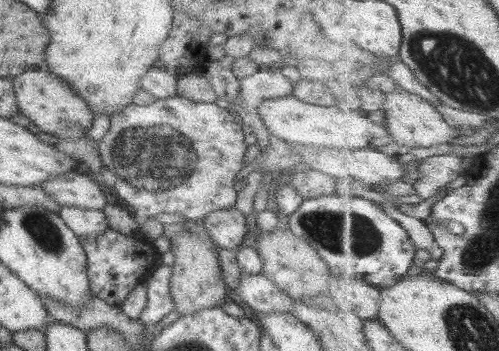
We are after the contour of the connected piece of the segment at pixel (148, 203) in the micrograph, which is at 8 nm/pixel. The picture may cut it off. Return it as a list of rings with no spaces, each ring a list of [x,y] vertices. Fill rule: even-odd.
[[[178,94],[170,98],[155,98],[154,102],[151,102],[148,106],[138,106],[137,104],[130,103],[116,114],[110,115],[108,130],[97,143],[98,154],[103,166],[112,171],[118,178],[113,186],[116,188],[120,200],[123,200],[124,204],[128,206],[133,219],[136,220],[136,224],[142,224],[144,220],[155,214],[160,214],[160,212],[177,212],[178,214],[181,214],[185,220],[199,221],[204,215],[210,214],[213,210],[226,208],[235,204],[237,193],[236,190],[234,190],[233,184],[237,180],[236,176],[238,175],[239,170],[245,166],[242,159],[244,158],[244,153],[247,148],[243,139],[247,130],[241,130],[240,126],[240,124],[234,122],[227,109],[220,108],[215,103],[192,102],[192,100],[188,100]]]

